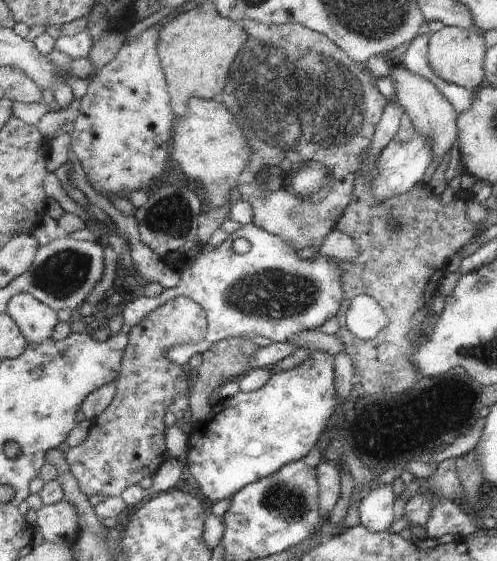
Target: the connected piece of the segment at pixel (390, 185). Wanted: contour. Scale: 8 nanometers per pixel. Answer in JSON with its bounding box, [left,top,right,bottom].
[371,136,432,201]

